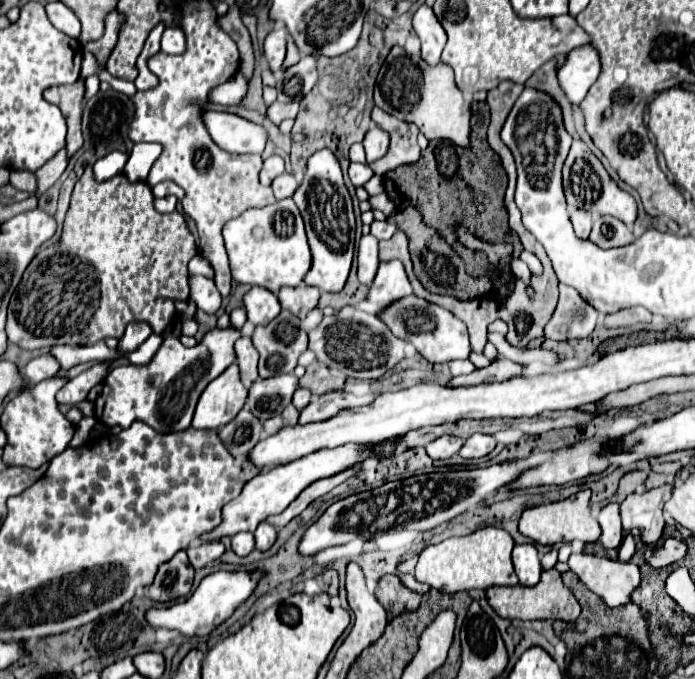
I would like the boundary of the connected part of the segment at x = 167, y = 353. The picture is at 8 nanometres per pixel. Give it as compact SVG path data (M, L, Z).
M180 319L164 333L164 343L154 355L154 359L146 367L138 365L116 365L106 377L104 389L94 401L96 419L106 427L126 429L134 421L142 421L150 425L160 435L180 433L192 425L196 403L206 389L206 385L222 375L226 367L236 363L234 343L242 333L234 327L218 329L214 327L204 335L204 339L188 349L178 341L180 335Z

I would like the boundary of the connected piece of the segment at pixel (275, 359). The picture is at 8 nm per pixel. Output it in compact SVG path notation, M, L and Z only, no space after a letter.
M282 311L278 319L256 327L252 343L260 353L260 377L272 377L294 371L298 357L308 349L308 333L296 315Z

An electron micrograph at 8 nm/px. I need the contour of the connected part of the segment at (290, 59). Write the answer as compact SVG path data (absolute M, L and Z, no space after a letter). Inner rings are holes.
M288 37L288 44L287 44L287 55L284 60L283 69L286 67L290 67L296 64L300 59L300 52L296 47L296 43L294 43L294 39L292 37Z

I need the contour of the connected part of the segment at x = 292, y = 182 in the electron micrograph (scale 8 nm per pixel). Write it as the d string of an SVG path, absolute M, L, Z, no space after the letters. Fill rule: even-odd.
M284 173L272 181L272 189L274 189L276 199L288 199L298 189L298 181L290 173Z

